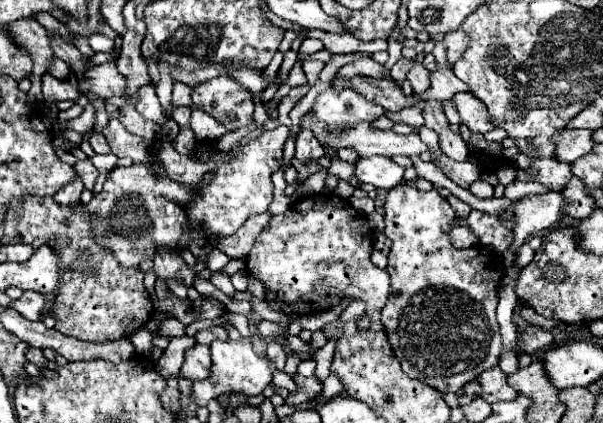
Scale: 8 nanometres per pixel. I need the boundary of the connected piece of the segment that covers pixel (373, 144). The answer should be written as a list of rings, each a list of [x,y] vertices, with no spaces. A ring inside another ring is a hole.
[[[306,113],[302,127],[310,129],[324,147],[332,147],[332,149],[354,147],[360,157],[370,157],[370,155],[384,155],[384,157],[408,155],[412,157],[412,155],[422,155],[424,151],[428,151],[428,145],[422,143],[422,139],[416,133],[398,135],[394,131],[378,131],[370,127],[368,123],[358,123],[356,127],[340,135],[330,135],[318,119]]]

